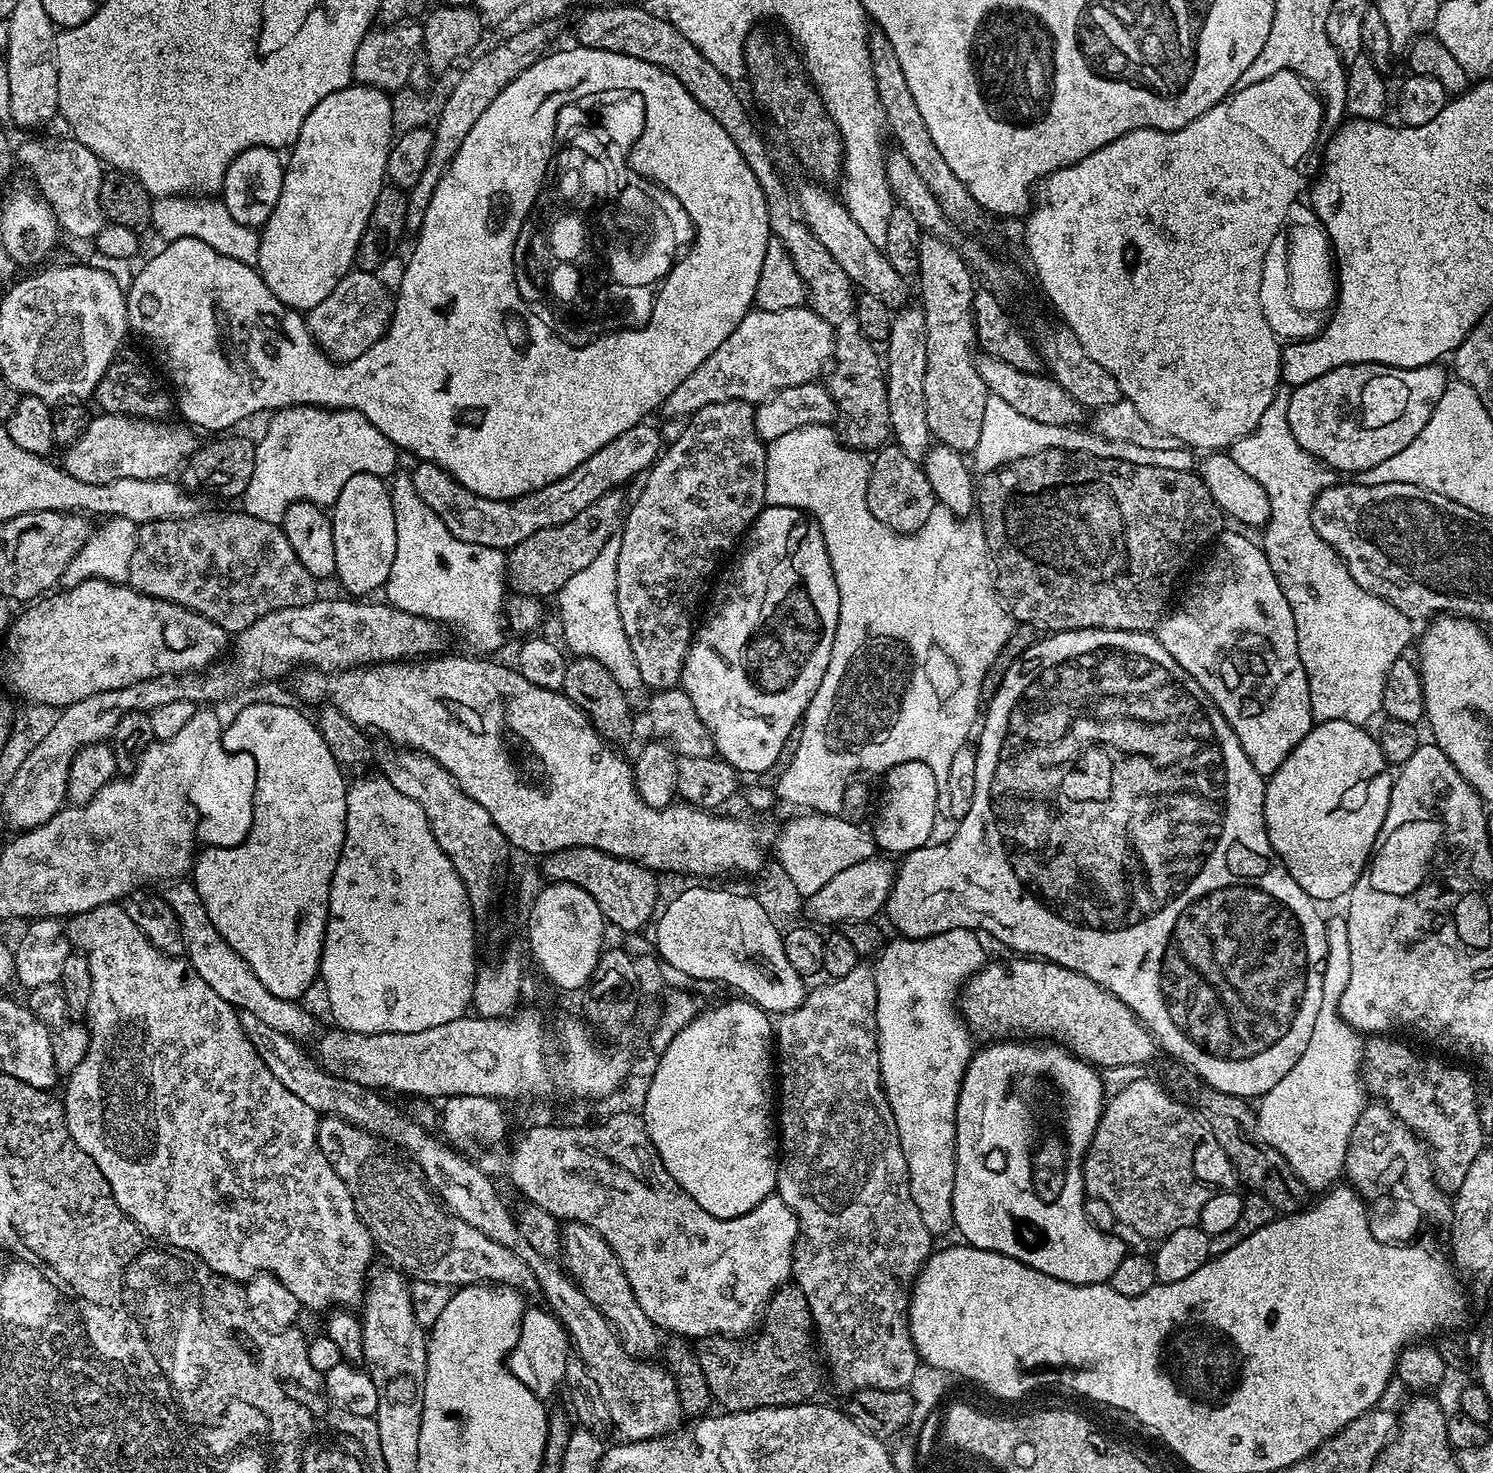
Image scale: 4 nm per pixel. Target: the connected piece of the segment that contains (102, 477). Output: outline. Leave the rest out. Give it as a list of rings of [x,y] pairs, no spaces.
[[[93,415],[82,436],[63,449],[62,467],[78,478],[78,482],[91,484],[105,484],[118,478],[163,480],[171,477],[189,456],[194,455],[198,439],[191,427],[168,423],[134,416]]]

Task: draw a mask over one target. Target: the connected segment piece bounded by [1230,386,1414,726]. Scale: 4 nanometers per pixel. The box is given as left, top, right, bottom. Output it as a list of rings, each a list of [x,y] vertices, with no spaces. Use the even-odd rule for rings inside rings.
[[[1277,387],[1270,406],[1266,406],[1266,414],[1258,422],[1251,434],[1235,440],[1230,446],[1230,454],[1262,490],[1266,490],[1266,498],[1270,500],[1270,514],[1267,524],[1263,525],[1264,540],[1262,547],[1270,562],[1270,570],[1278,578],[1278,586],[1282,586],[1282,594],[1286,602],[1290,602],[1290,614],[1294,614],[1294,626],[1298,634],[1298,654],[1302,658],[1302,666],[1306,670],[1306,678],[1310,686],[1310,706],[1313,721],[1341,720],[1351,724],[1367,725],[1368,719],[1375,712],[1381,711],[1382,690],[1386,686],[1386,674],[1390,674],[1390,666],[1405,655],[1408,643],[1413,643],[1413,621],[1408,619],[1402,610],[1390,606],[1382,598],[1362,590],[1354,578],[1350,578],[1350,570],[1336,551],[1329,546],[1314,530],[1312,525],[1312,503],[1316,495],[1324,488],[1337,483],[1338,476],[1333,469],[1323,465],[1315,456],[1311,456],[1302,446],[1298,446],[1298,438],[1290,430],[1288,407],[1292,397],[1292,388]]]

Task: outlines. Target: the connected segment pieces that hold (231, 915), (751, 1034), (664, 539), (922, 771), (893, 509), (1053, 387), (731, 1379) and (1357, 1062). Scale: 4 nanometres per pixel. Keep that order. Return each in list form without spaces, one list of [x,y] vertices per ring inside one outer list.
[[[248,704],[232,721],[223,725],[223,736],[221,744],[227,753],[248,752],[254,756],[257,763],[257,782],[254,790],[254,802],[252,803],[252,815],[254,817],[252,828],[248,832],[248,837],[244,843],[236,845],[234,848],[218,848],[208,846],[195,857],[194,867],[190,873],[191,883],[196,885],[198,894],[202,898],[202,906],[206,906],[206,914],[210,922],[234,946],[238,954],[254,970],[258,982],[283,1000],[299,1001],[300,996],[304,996],[312,988],[312,983],[317,983],[320,975],[320,959],[324,949],[324,935],[326,934],[326,922],[328,921],[328,899],[330,898],[330,882],[334,878],[334,870],[338,866],[340,851],[346,838],[346,798],[348,797],[348,784],[344,780],[345,773],[334,762],[334,754],[330,754],[330,746],[322,738],[320,729],[311,719],[304,717],[296,708],[291,708],[288,704]]]
[[[732,999],[736,1000],[708,1006],[697,1014],[695,1020],[690,1021],[684,1029],[679,1029],[674,1034],[666,1050],[659,1053],[657,1060],[660,1061],[657,1062],[656,1069],[652,1072],[652,1081],[644,1092],[644,1108],[642,1107],[644,1125],[652,1148],[662,1158],[670,1178],[674,1178],[674,1182],[678,1182],[678,1186],[682,1186],[682,1190],[686,1190],[686,1194],[690,1194],[690,1198],[694,1198],[694,1202],[698,1202],[698,1206],[706,1210],[706,1214],[723,1220],[738,1218],[754,1210],[754,1206],[758,1206],[758,1202],[762,1202],[767,1196],[773,1195],[776,1192],[778,1171],[778,1140],[774,1135],[774,1024],[769,1013],[759,1008],[753,1000]]]
[[[727,400],[710,406],[702,406],[687,421],[688,424],[680,432],[680,437],[672,445],[665,447],[656,458],[656,463],[648,469],[643,477],[644,485],[636,496],[636,501],[631,501],[626,515],[622,520],[622,527],[618,532],[620,549],[618,550],[618,614],[620,625],[626,630],[628,648],[634,650],[634,662],[636,663],[636,674],[641,685],[652,688],[653,693],[664,692],[668,688],[677,687],[680,683],[682,666],[688,653],[688,646],[694,635],[694,623],[692,615],[696,612],[696,603],[700,600],[700,591],[704,588],[704,579],[716,568],[716,563],[731,550],[737,547],[738,541],[752,527],[756,521],[756,515],[766,507],[764,498],[764,479],[766,478],[766,444],[760,439],[756,432],[756,417],[753,405],[747,404],[745,400]]]
[[[902,762],[883,773],[884,793],[880,796],[880,809],[870,831],[881,853],[900,852],[907,854],[923,848],[933,839],[932,827],[936,824],[938,807],[938,782],[926,762]]]
[[[895,442],[885,444],[871,457],[866,502],[870,514],[874,514],[878,522],[898,534],[917,532],[938,507],[936,495],[930,486],[930,478],[923,467],[917,461],[906,458],[906,454],[902,454]]]
[[[985,354],[975,361],[975,365],[989,393],[1002,398],[1002,402],[1007,402],[1013,410],[1018,410],[1018,414],[1026,414],[1026,418],[1034,418],[1034,422],[1046,422],[1046,426],[1066,428],[1081,423],[1080,404],[1073,396],[1066,394],[1066,390],[1062,390],[1062,386],[1058,386],[1058,382],[1051,376],[1039,372],[1027,373],[1025,370],[1010,366],[1007,362],[1002,362],[999,358]]]
[[[785,1286],[768,1301],[762,1323],[751,1338],[705,1336],[695,1345],[697,1360],[712,1391],[713,1401],[717,1405],[720,1403],[724,1412],[786,1408],[815,1397],[812,1395],[826,1380],[826,1372],[819,1359],[808,1360],[812,1348],[814,1352],[814,1338],[809,1331],[800,1332],[804,1320],[806,1324],[804,1296],[795,1287]]]
[[[1343,915],[1327,921],[1326,930],[1326,970],[1322,974],[1322,1006],[1318,1018],[1314,1018],[1314,1034],[1310,1034],[1310,1046],[1302,1053],[1302,1058],[1294,1062],[1290,1074],[1274,1086],[1265,1096],[1259,1097],[1256,1112],[1256,1129],[1267,1144],[1274,1146],[1286,1162],[1298,1174],[1305,1188],[1320,1194],[1333,1187],[1341,1179],[1346,1158],[1346,1146],[1350,1142],[1350,1130],[1358,1122],[1358,1114],[1366,1103],[1366,1089],[1362,1079],[1364,1049],[1361,1037],[1340,1016],[1342,994],[1346,990],[1346,981],[1350,978],[1350,934],[1348,922]]]

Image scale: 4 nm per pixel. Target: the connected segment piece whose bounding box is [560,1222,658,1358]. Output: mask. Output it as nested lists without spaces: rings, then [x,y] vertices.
[[[568,1222],[560,1230],[560,1247],[562,1264],[568,1275],[608,1319],[629,1355],[637,1358],[652,1358],[655,1352],[657,1355],[658,1329],[646,1318],[642,1306],[638,1306],[638,1298],[634,1298],[634,1290],[630,1290],[630,1282],[626,1282],[626,1274],[608,1243],[585,1224]]]

